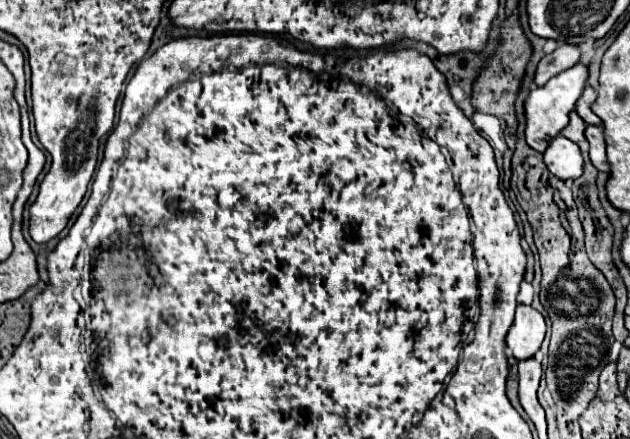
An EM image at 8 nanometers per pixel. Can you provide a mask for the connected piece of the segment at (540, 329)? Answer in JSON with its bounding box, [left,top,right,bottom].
[506,304,546,360]

